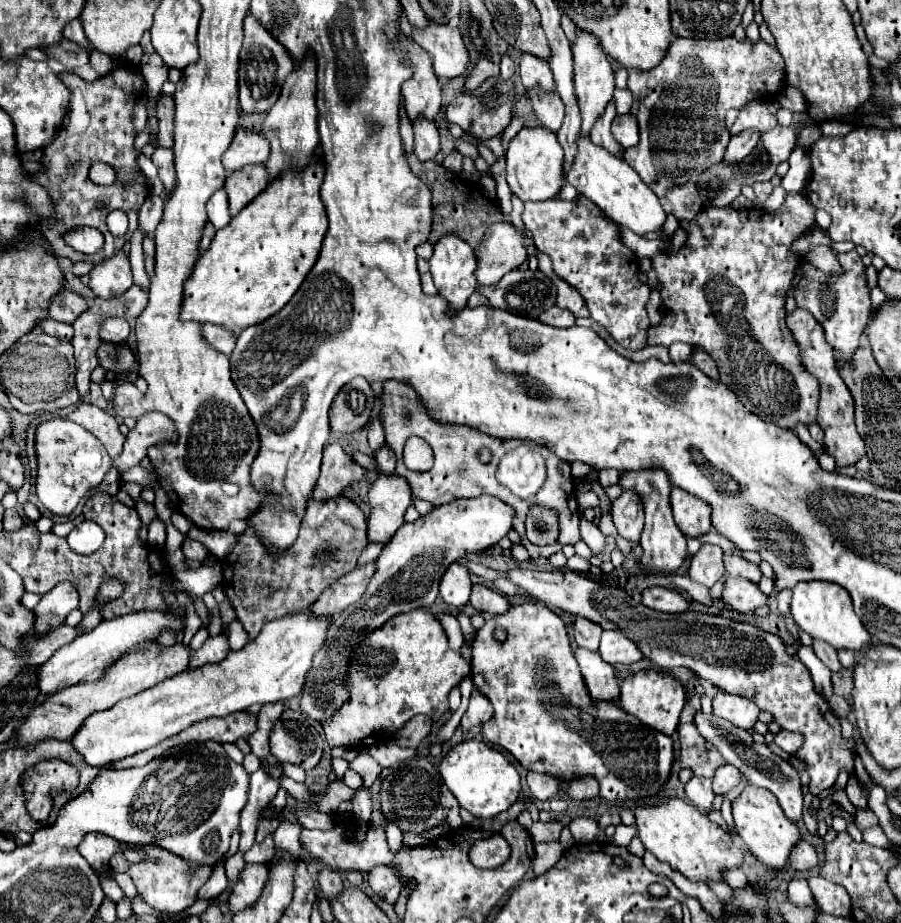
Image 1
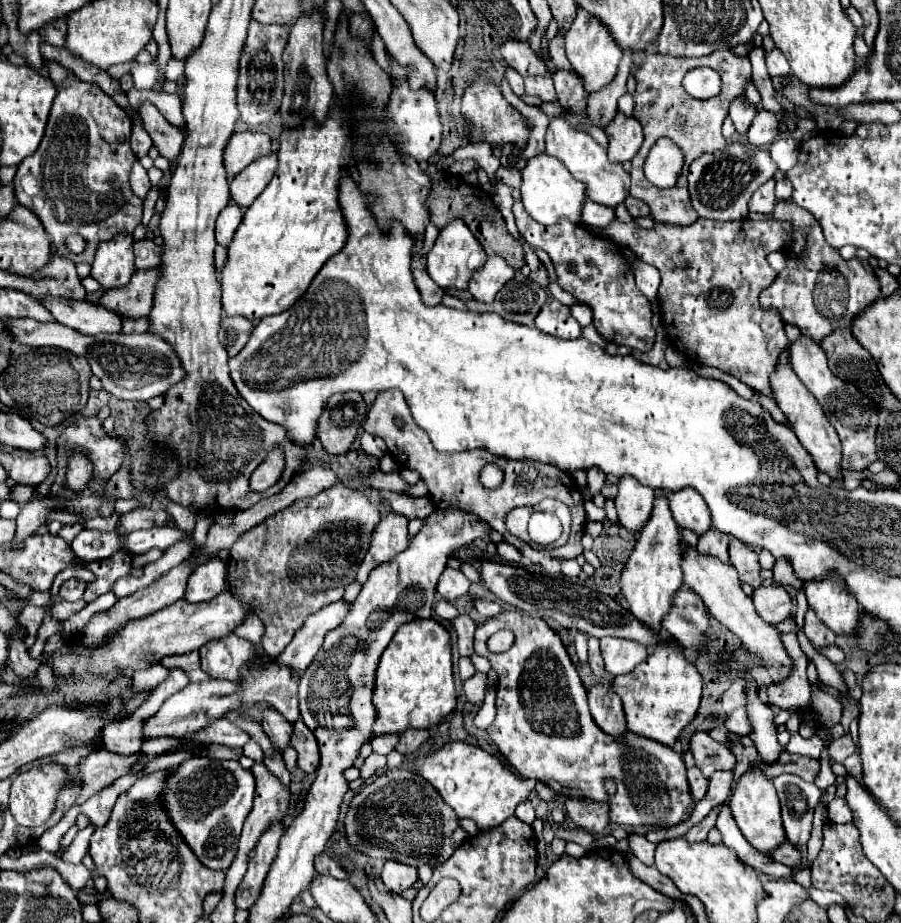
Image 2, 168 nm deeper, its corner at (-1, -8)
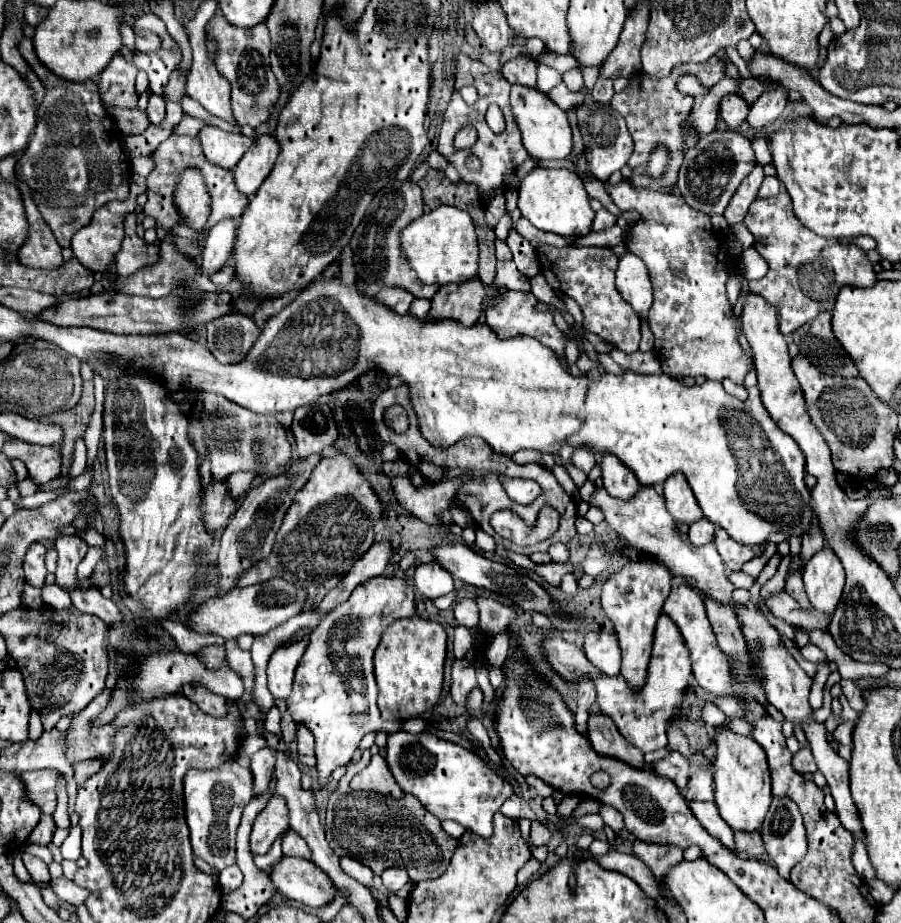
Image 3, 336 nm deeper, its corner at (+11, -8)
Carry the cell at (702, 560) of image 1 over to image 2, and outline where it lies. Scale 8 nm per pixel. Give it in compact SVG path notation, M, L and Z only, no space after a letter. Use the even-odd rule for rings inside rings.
M708 530L704 536L700 536L700 542L696 550L704 556L714 556L722 562L728 562L728 544L730 538L718 530Z

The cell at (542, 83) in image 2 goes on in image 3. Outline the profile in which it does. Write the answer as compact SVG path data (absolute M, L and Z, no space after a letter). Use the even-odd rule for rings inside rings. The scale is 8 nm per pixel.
M520 54L500 66L500 72L510 84L526 84L526 86L536 86L536 62Z

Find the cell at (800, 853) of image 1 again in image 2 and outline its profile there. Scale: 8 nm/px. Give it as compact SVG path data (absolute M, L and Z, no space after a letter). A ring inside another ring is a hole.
M784 842L784 844L782 844L778 850L774 850L770 856L772 856L774 860L790 866L790 868L804 868L804 858L802 858L800 850L798 850L794 844Z

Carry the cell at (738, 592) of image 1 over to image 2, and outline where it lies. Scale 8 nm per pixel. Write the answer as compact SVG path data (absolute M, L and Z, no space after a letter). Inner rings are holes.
M772 584L768 588L764 588L764 586L754 588L752 602L754 602L756 614L762 620L766 620L768 624L778 624L778 622L786 620L790 616L792 608L796 606L794 600L788 596L788 590L778 584Z

